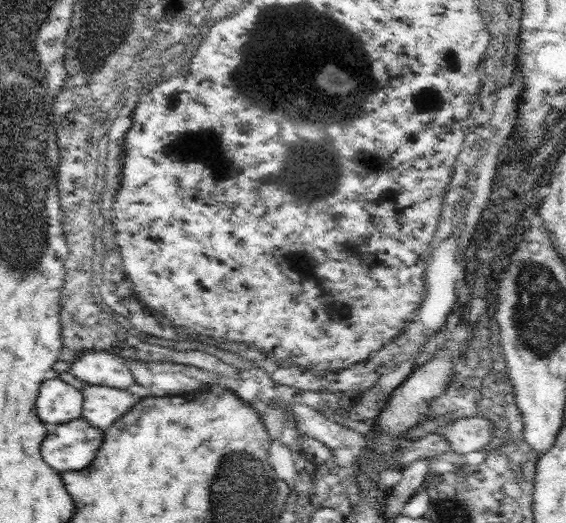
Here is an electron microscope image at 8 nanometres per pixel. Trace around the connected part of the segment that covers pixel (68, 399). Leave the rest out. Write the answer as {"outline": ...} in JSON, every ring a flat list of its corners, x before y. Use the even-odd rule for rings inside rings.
{"outline":[[58,377,45,380,38,394,37,414,49,429,82,416,82,392]]}

